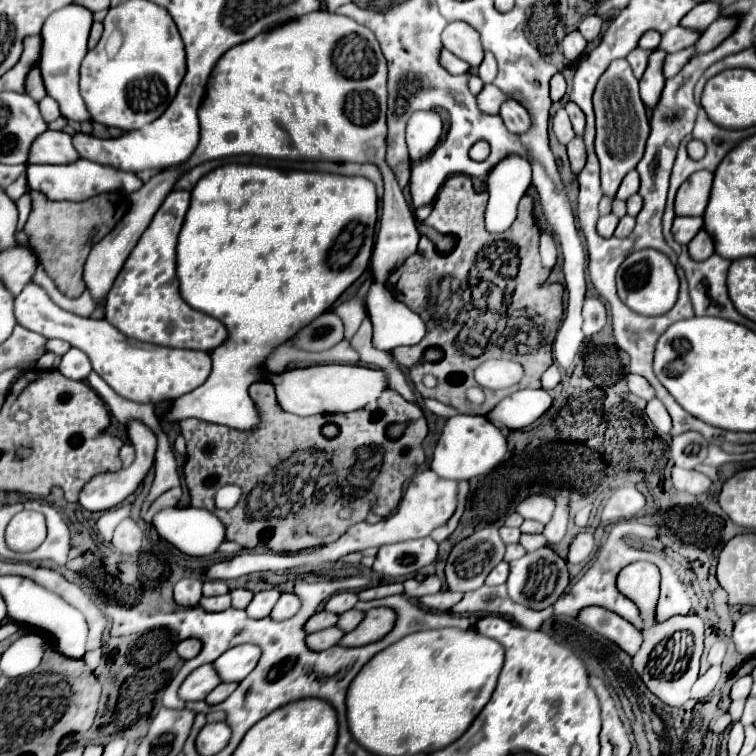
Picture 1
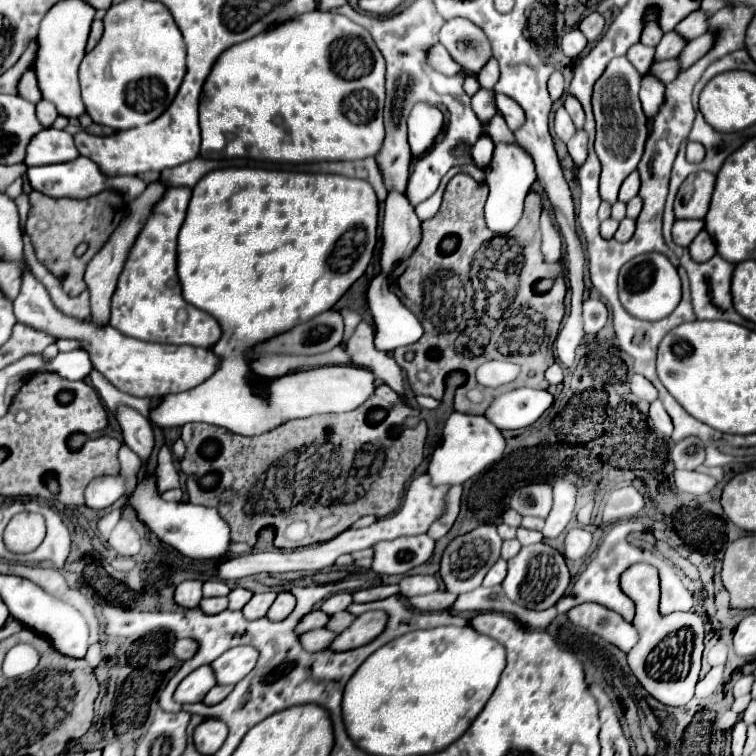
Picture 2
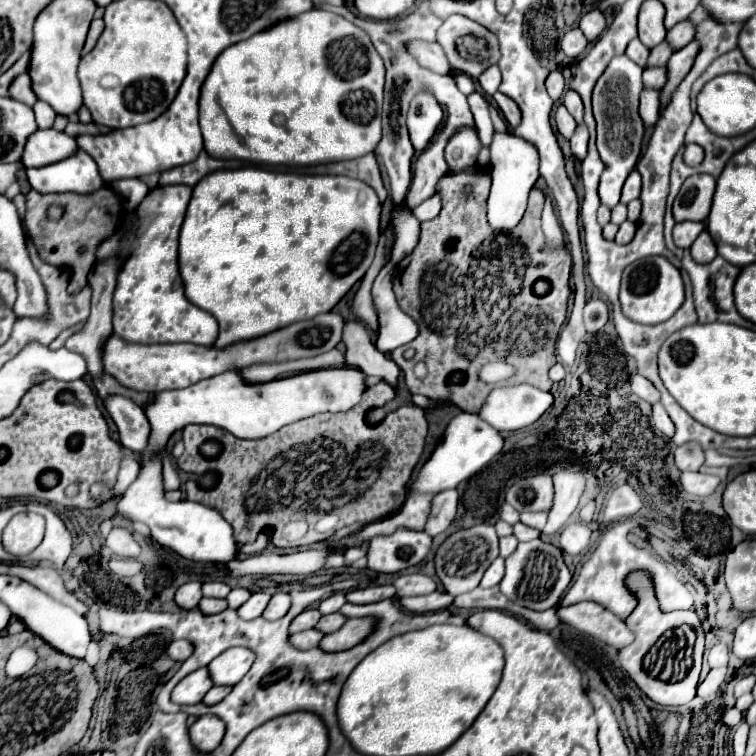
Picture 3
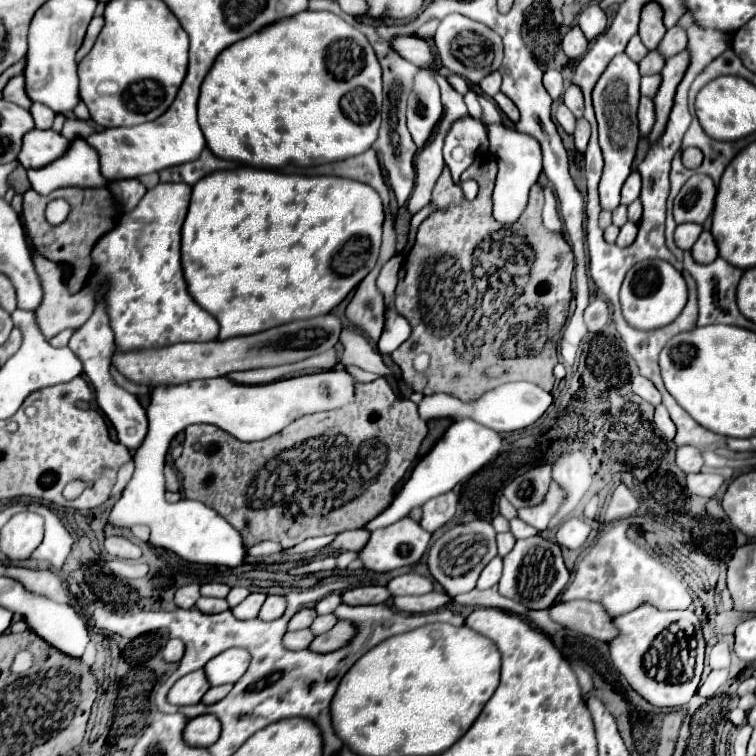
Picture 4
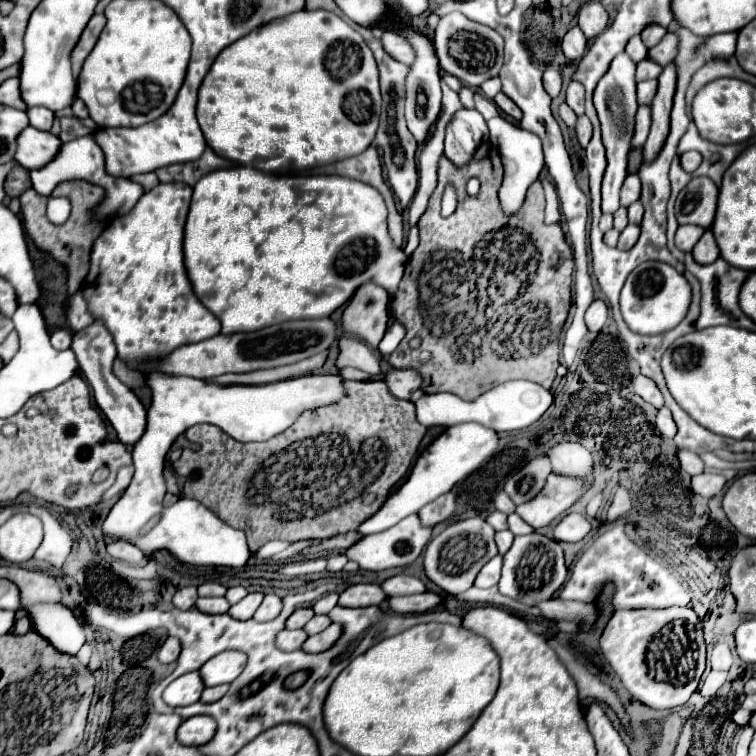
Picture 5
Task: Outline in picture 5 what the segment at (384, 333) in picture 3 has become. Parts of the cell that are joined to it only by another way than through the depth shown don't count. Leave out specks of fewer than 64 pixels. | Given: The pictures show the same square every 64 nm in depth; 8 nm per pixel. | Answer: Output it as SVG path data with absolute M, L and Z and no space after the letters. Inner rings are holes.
M235 166L228 169L208 172L204 178L198 180L194 186L190 216L186 222L184 232L184 262L190 276L190 282L194 286L196 296L204 302L204 306L216 314L222 322L222 332L254 332L268 324L278 324L284 320L302 320L302 318L328 318L336 308L344 304L344 300L350 300L354 292L364 282L374 282L378 286L384 286L390 294L396 292L398 282L404 276L406 268L406 252L398 246L394 246L392 236L388 234L388 210L384 204L384 198L376 188L370 184L360 184L358 180L348 180L338 175L312 175L294 176L266 174L251 166ZM396 320L391 321L382 342L380 342L380 346L378 346L378 352L380 352L382 356L388 356L388 354L400 344L402 338L404 338L404 334L406 334L406 332L404 332L402 325Z

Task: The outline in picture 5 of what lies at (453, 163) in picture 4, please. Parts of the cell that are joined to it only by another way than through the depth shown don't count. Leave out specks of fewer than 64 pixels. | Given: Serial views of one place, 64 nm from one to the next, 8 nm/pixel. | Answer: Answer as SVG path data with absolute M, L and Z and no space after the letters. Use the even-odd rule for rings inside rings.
M460 108L446 126L444 154L456 166L464 166L466 162L470 162L476 148L486 140L488 140L488 128L482 114L478 110Z

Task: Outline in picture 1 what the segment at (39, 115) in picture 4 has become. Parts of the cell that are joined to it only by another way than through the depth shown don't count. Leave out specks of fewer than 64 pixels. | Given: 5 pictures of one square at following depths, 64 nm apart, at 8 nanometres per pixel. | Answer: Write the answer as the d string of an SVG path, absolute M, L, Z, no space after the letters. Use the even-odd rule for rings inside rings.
M50 96L42 98L42 100L38 102L38 106L40 106L40 114L42 114L42 118L44 118L46 124L50 124L52 120L56 120L56 118L60 116L60 110L58 110L56 100L52 100Z

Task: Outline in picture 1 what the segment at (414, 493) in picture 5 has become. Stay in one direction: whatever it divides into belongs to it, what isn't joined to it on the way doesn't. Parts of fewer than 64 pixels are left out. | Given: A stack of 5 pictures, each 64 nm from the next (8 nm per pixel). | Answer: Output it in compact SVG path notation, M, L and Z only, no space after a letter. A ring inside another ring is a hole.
M456 414L452 416L438 440L438 446L434 450L434 458L430 462L430 468L446 480L470 480L474 476L488 474L494 466L502 462L506 454L506 436L500 428L496 428L486 416L466 416Z

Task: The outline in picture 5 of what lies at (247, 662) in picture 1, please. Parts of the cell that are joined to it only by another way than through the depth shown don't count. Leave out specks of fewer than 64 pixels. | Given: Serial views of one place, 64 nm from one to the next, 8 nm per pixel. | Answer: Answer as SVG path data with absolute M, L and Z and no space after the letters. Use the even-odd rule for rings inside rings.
M226 650L210 658L200 668L200 678L206 686L218 686L218 684L230 684L240 676L244 670L246 656L238 650Z

